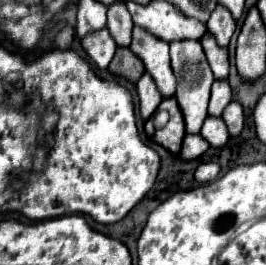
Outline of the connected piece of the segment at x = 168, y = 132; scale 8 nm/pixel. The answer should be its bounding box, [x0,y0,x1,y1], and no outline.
[144,97,184,155]

